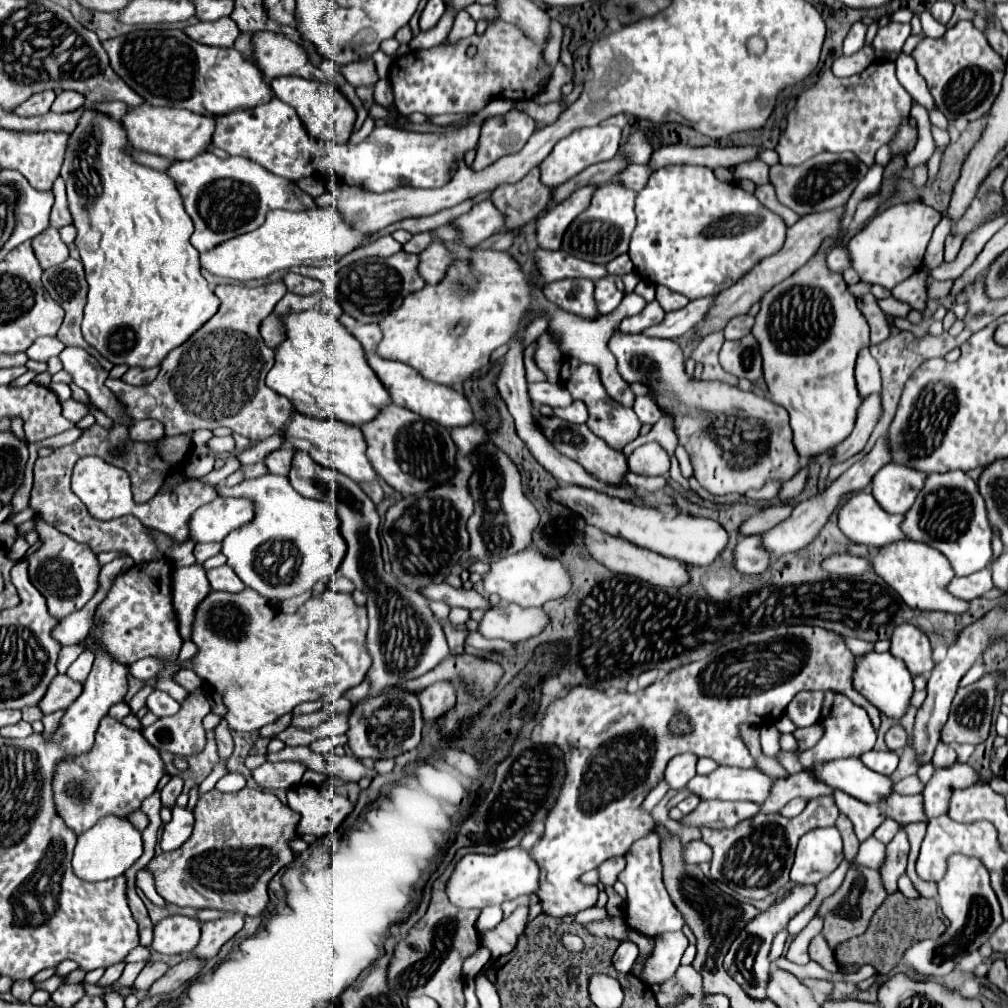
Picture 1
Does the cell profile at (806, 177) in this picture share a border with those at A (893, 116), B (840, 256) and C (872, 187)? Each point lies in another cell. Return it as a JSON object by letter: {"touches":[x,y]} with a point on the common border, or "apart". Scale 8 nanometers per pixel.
{"A":{"touches":[828,151]},"B":"apart","C":{"touches":[857,185]}}

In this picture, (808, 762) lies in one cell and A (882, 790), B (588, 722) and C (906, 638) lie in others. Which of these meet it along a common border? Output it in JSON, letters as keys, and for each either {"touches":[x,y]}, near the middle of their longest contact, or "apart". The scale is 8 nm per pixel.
{"A":{"touches":[834,760]},"B":{"touches":[855,704]},"C":"apart"}

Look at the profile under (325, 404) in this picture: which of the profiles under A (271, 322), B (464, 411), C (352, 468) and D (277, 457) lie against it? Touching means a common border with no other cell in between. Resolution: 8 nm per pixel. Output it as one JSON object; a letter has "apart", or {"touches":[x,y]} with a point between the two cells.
{"A":{"touches":[283,332]},"B":{"touches":[378,377]},"C":{"touches":[326,419]},"D":"apart"}

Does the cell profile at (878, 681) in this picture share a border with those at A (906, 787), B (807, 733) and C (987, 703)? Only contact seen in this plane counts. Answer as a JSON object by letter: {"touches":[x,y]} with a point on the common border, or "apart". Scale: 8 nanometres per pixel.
{"A":"apart","B":"apart","C":"apart"}

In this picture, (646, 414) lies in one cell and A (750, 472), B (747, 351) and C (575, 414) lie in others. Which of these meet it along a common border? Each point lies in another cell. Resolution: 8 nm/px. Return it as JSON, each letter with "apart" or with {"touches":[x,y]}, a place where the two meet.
{"A":{"touches":[655,401]},"B":"apart","C":"apart"}

